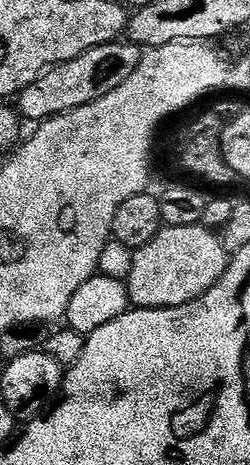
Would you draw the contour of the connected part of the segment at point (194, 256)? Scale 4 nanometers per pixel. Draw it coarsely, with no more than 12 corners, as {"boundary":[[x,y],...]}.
{"boundary":[[205,226],[163,227],[137,249],[135,308],[191,304],[226,273]]}

